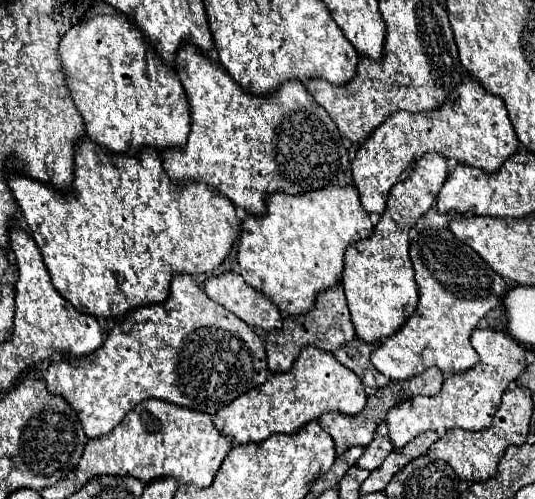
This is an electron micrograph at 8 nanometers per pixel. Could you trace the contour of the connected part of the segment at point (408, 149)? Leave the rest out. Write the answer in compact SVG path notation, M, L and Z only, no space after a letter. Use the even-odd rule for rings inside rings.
M464 75L452 95L434 111L392 113L372 135L360 145L352 163L354 185L360 191L360 203L368 213L382 213L386 209L388 191L396 185L402 173L412 167L428 151L436 151L444 157L454 157L458 163L474 165L484 171L496 171L510 153L516 151L518 139L508 119L504 101L498 95L484 91L484 87Z

